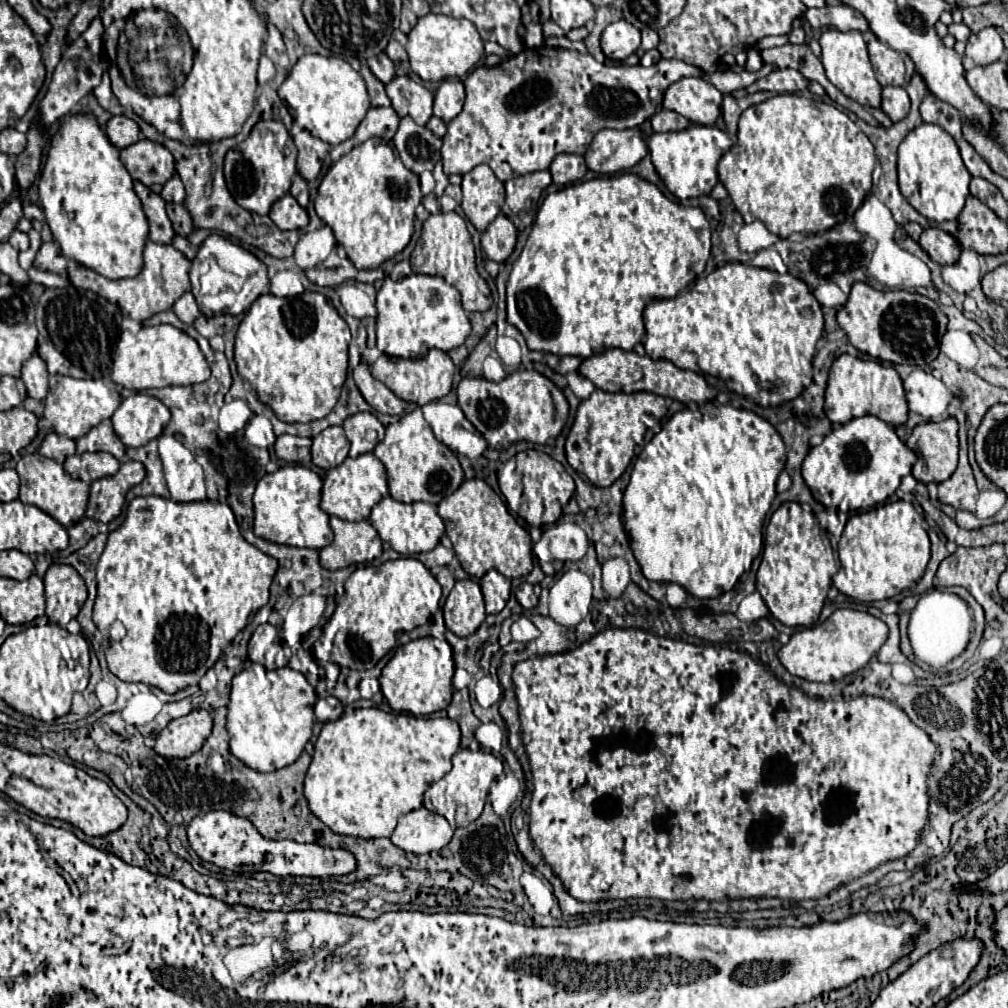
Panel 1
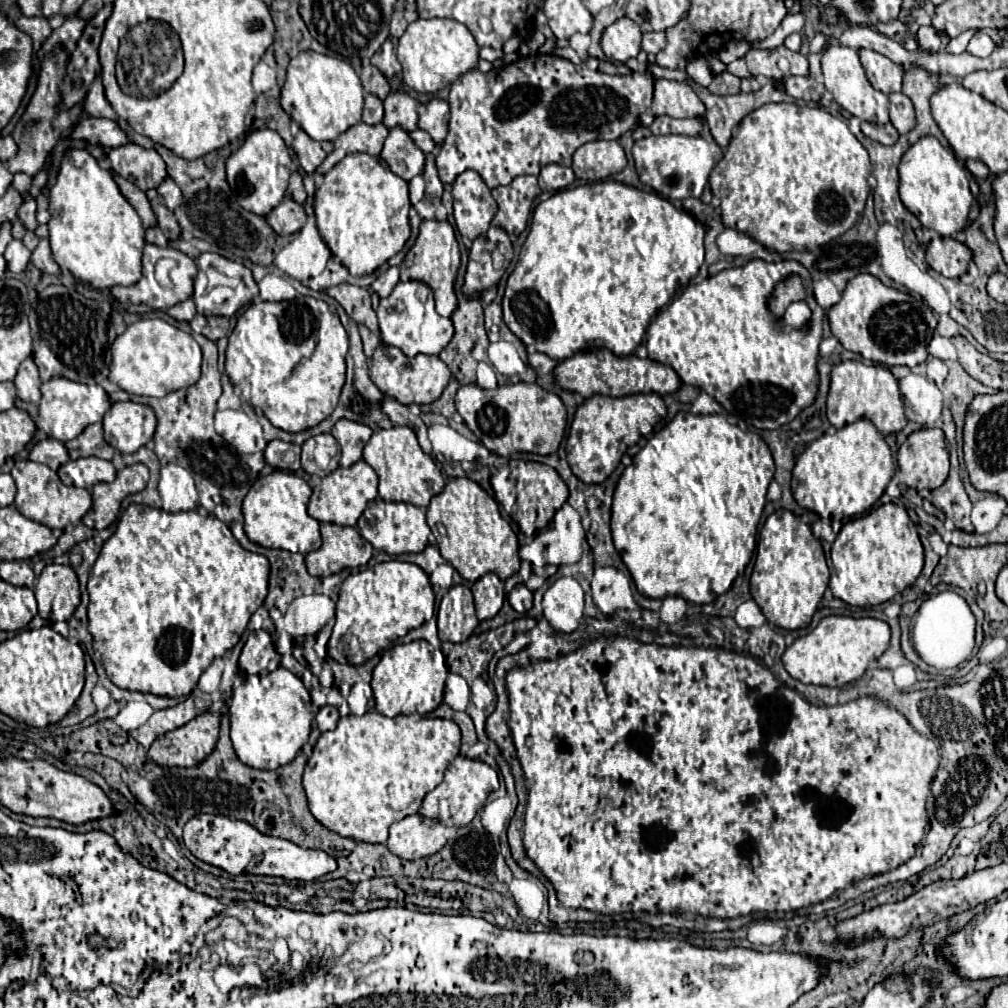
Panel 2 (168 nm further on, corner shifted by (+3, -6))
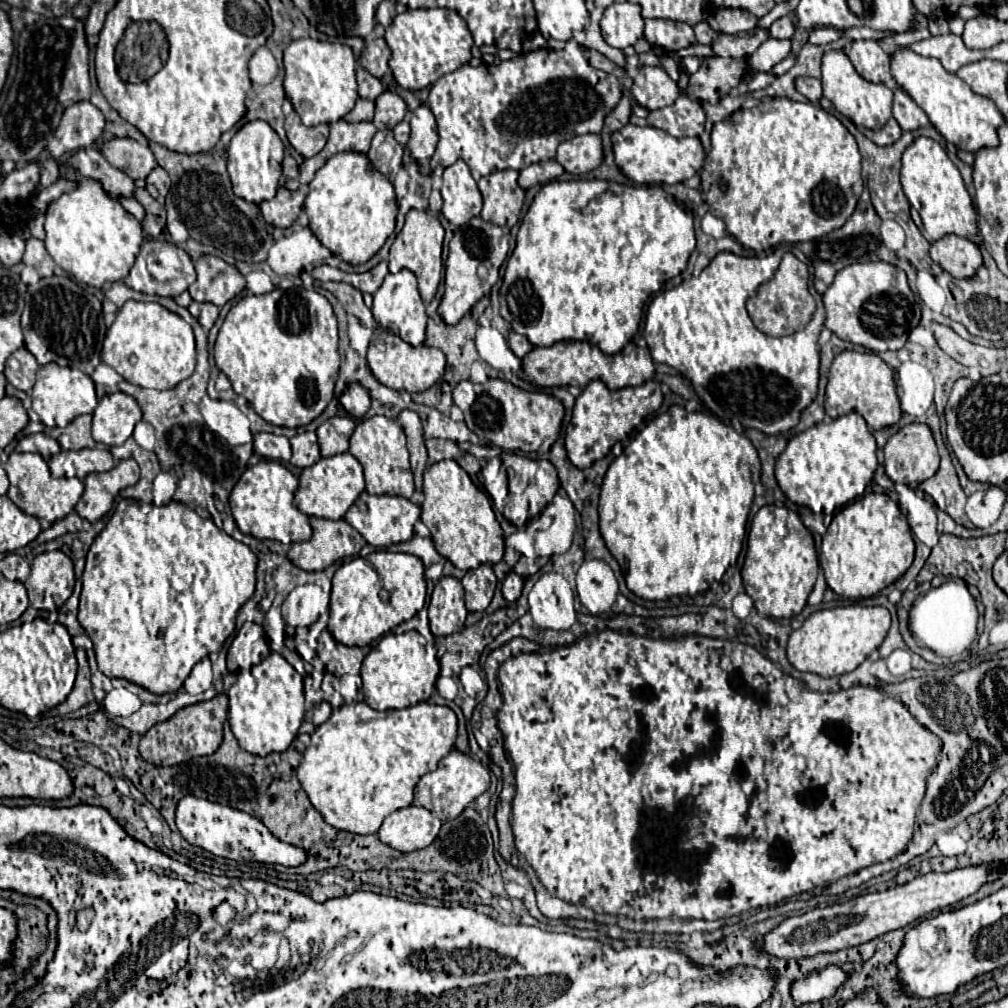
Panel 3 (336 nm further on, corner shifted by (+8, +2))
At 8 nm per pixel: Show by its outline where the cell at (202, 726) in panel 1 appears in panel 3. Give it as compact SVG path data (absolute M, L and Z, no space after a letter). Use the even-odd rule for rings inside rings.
M218 694L208 702L198 702L178 710L170 720L156 724L142 736L140 740L140 754L146 762L156 766L174 766L186 762L194 756L208 756L214 754L222 742L222 724L228 714L228 698L226 694Z

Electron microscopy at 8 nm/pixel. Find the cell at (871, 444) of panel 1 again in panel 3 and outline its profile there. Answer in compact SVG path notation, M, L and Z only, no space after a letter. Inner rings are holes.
M858 412L818 422L816 426L792 436L786 450L778 456L778 486L792 502L808 506L814 516L826 518L864 494L878 468L876 448L876 440Z

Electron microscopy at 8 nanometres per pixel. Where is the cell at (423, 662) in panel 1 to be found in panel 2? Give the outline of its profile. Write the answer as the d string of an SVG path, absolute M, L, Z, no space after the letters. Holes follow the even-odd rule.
M415 640L409 644L397 644L383 652L379 664L373 670L373 698L375 710L383 716L399 716L399 714L429 714L443 702L443 688L447 680L447 664L445 656L439 648L433 648L425 640Z

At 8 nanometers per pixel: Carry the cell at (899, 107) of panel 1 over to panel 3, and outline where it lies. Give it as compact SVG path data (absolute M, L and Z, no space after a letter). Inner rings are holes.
M902 88L894 90L892 114L904 132L928 124L928 116L922 112L922 108L918 108L918 104L914 104L914 100L910 100L910 96L906 96L906 92L902 92Z

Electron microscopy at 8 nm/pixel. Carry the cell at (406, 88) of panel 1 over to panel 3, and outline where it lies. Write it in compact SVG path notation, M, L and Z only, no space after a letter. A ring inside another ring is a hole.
M384 92L376 98L376 116L372 122L378 130L394 128L398 122L404 120L406 112L408 112L408 106L398 94Z

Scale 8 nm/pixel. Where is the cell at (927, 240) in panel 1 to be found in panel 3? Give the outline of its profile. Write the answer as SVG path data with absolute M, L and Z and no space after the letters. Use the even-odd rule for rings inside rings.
M946 234L944 238L932 242L930 258L954 278L970 278L982 266L978 244L954 234Z

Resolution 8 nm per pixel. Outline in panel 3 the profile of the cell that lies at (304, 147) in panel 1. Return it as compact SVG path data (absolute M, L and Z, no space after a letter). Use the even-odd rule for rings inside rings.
M296 112L286 116L286 132L294 150L304 158L312 158L314 154L318 154L328 140L328 124L306 128Z

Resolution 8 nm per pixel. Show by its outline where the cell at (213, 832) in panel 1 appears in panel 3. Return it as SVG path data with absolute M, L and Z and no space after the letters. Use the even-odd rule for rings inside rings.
M184 796L176 808L176 826L186 842L200 846L214 856L222 856L236 862L264 862L264 864L282 864L288 868L302 866L308 860L308 852L304 848L286 844L278 840L258 818L234 810L230 806L222 806L210 800Z

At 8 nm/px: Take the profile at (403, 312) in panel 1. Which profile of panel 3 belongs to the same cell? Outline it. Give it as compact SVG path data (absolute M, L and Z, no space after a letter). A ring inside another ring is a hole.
M402 270L398 274L388 274L384 284L374 294L372 314L376 322L392 334L398 334L410 346L420 346L426 340L426 306L418 296L418 282L410 270Z

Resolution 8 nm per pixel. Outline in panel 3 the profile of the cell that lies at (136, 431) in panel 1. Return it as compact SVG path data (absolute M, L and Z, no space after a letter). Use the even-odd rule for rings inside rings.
M124 392L108 394L98 402L94 410L92 436L98 444L118 446L132 436L134 426L140 420L142 420L142 410L130 394Z

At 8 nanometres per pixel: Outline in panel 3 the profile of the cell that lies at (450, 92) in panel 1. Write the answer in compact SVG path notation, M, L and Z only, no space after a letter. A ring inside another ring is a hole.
M420 104L410 114L410 122L412 122L412 132L408 148L412 152L412 158L420 162L422 170L430 172L430 158L438 144L438 124L430 108L426 108L426 104Z

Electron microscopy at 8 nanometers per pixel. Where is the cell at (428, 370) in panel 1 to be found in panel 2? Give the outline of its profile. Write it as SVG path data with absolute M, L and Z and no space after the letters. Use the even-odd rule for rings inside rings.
M379 344L373 352L373 364L369 368L369 374L375 386L385 396L395 398L401 404L431 404L441 396L447 382L451 380L451 370L443 360L439 360L439 356L419 354L415 358L409 358L399 348L387 344Z

